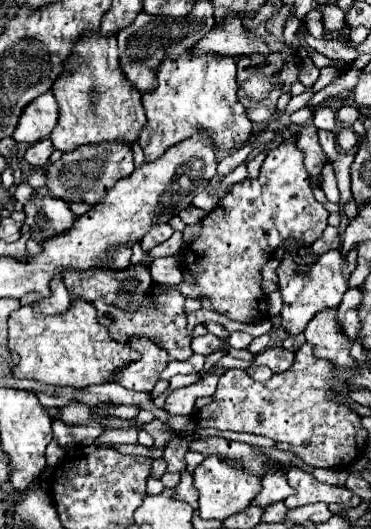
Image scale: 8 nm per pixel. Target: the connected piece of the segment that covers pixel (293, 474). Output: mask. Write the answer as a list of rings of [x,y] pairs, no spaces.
[[[289,468],[287,470],[287,482],[291,484],[291,488],[297,490],[295,496],[285,500],[287,508],[297,508],[297,506],[305,506],[305,504],[315,504],[315,502],[347,502],[353,492],[349,488],[339,488],[339,486],[329,486],[319,482],[313,474],[301,470],[301,468]]]

